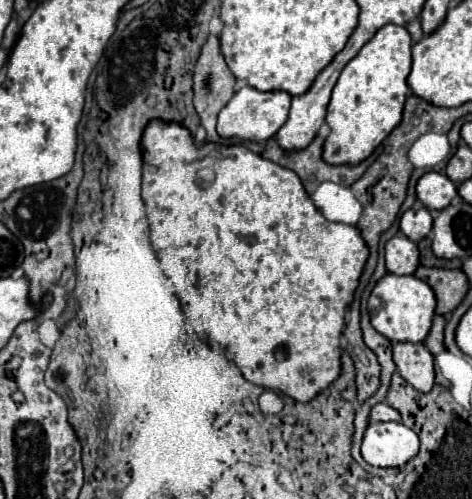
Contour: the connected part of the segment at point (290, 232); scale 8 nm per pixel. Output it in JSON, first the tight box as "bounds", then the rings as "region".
{"bounds":[141,120,369,402],"region":[[[155,120],[145,128],[145,136],[141,140],[141,150],[145,158],[143,168],[143,200],[147,206],[147,220],[151,226],[151,246],[159,258],[159,264],[171,282],[187,322],[191,324],[193,332],[201,338],[209,334],[213,342],[217,342],[223,352],[241,368],[243,376],[267,390],[279,390],[287,396],[291,396],[297,402],[311,402],[317,394],[321,394],[325,388],[329,388],[337,376],[341,376],[341,334],[345,328],[345,312],[347,306],[351,306],[355,290],[359,286],[359,278],[363,274],[365,262],[369,258],[369,246],[365,244],[361,230],[351,224],[341,222],[329,222],[313,204],[309,194],[305,192],[299,176],[289,170],[273,164],[271,160],[261,158],[259,154],[247,150],[245,146],[235,146],[235,156],[225,156],[225,148],[217,144],[203,144],[195,146],[193,138],[189,136],[187,128],[181,128],[179,124],[161,124]]]}

